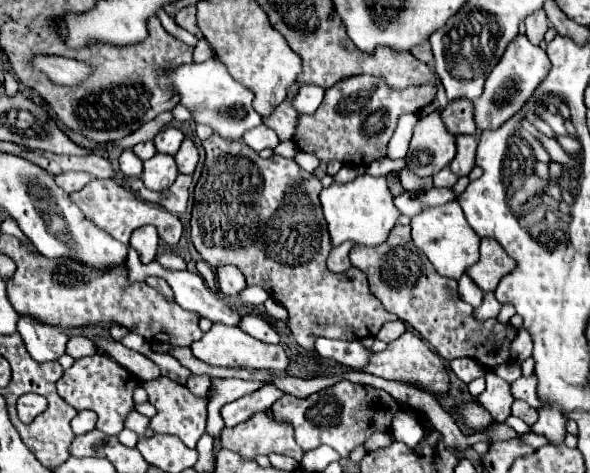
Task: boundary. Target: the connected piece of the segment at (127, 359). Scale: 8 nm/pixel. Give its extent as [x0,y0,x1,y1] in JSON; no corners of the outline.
[96,336,160,380]

